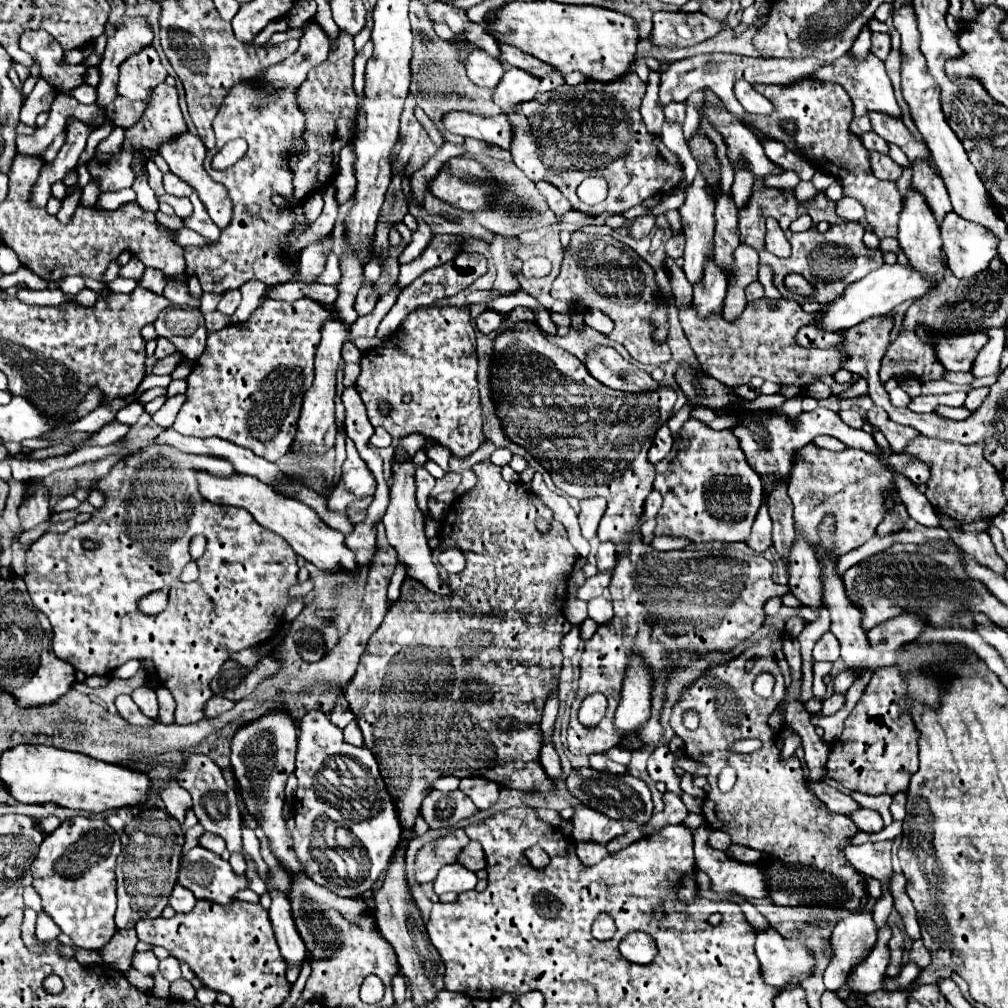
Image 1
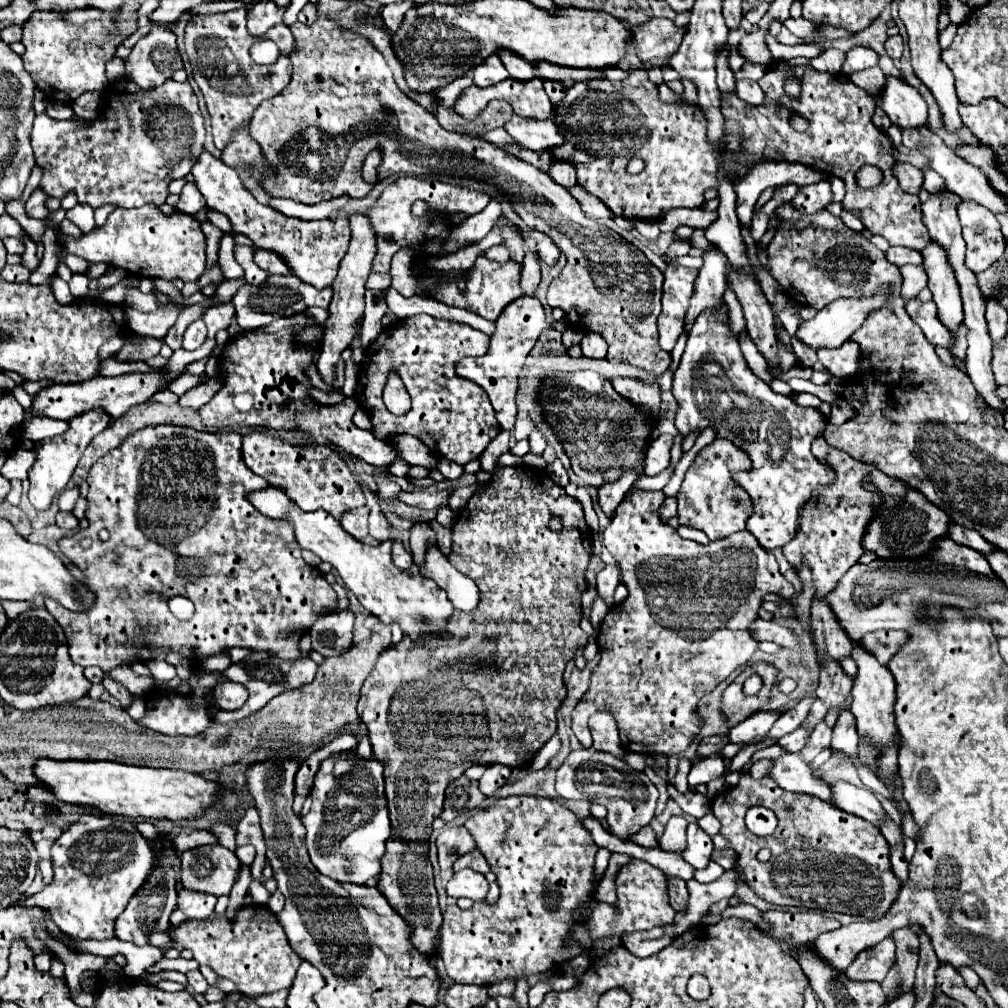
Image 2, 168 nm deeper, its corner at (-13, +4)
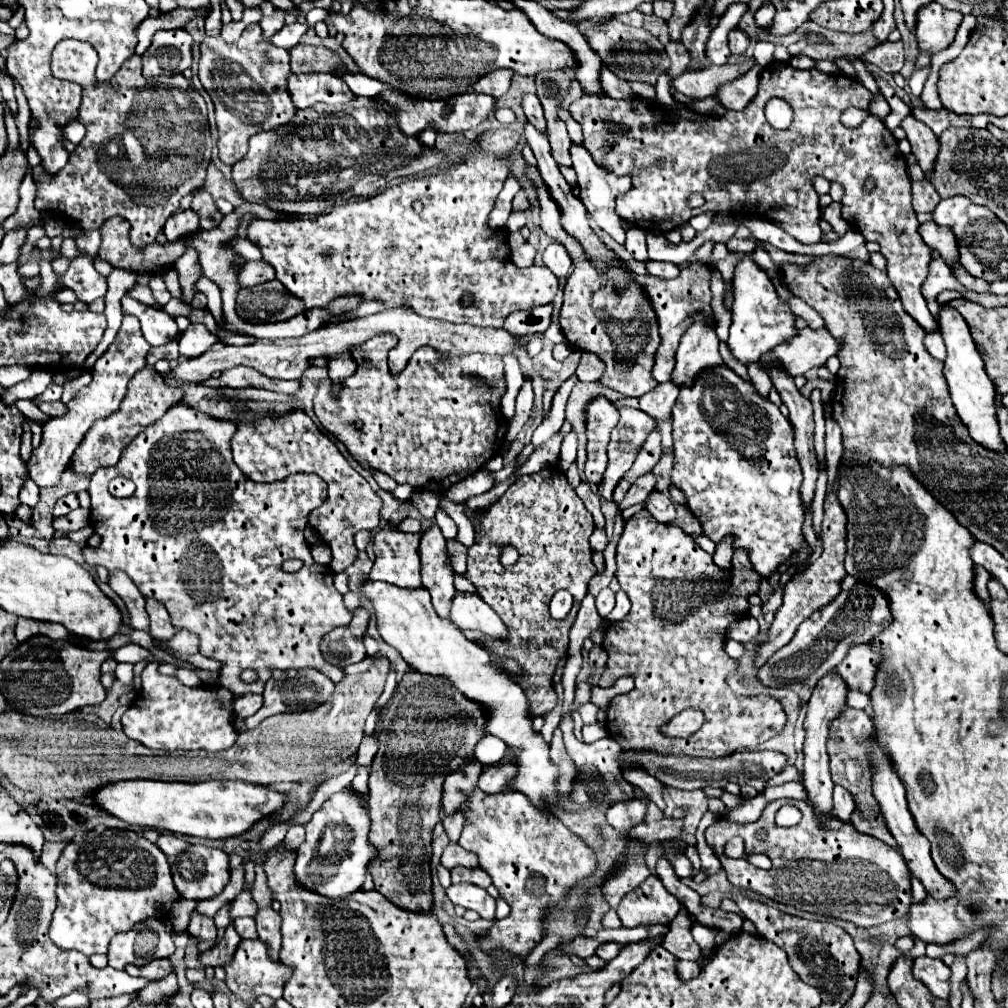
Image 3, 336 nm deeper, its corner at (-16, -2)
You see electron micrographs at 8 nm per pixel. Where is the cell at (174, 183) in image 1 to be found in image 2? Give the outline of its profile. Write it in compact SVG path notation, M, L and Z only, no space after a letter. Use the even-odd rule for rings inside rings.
M187 183L181 191L181 199L175 205L179 213L187 213L187 215L197 215L201 209L205 209L205 197L197 191L197 187L193 183Z

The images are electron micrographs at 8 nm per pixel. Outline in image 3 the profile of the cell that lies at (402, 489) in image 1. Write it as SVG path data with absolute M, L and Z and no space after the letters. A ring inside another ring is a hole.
M456 591L456 597L452 599L450 617L460 629L476 629L492 637L508 635L502 619L484 603L478 593Z

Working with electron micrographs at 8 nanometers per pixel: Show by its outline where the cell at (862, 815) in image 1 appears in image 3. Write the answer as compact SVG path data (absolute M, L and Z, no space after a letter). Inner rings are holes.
M834 785L834 807L832 815L838 817L840 821L850 821L850 817L856 813L856 801L852 793L848 793L844 787Z

